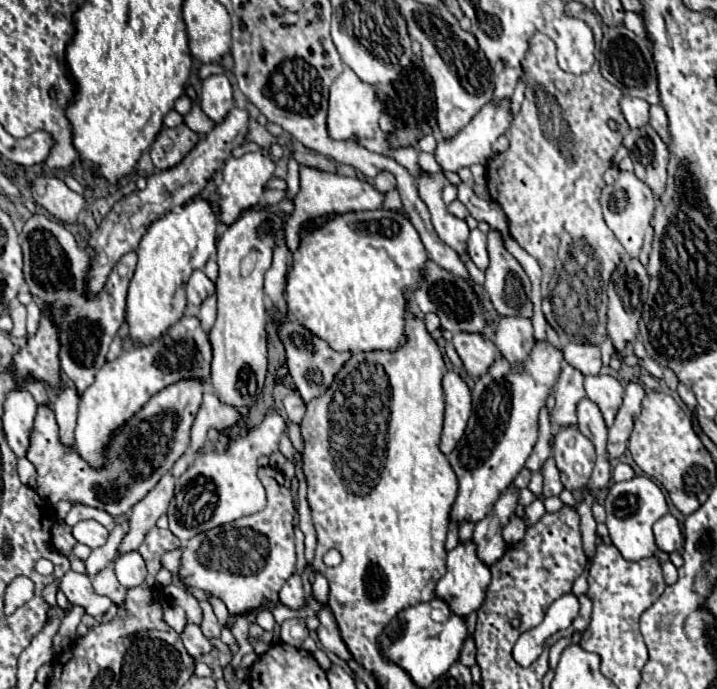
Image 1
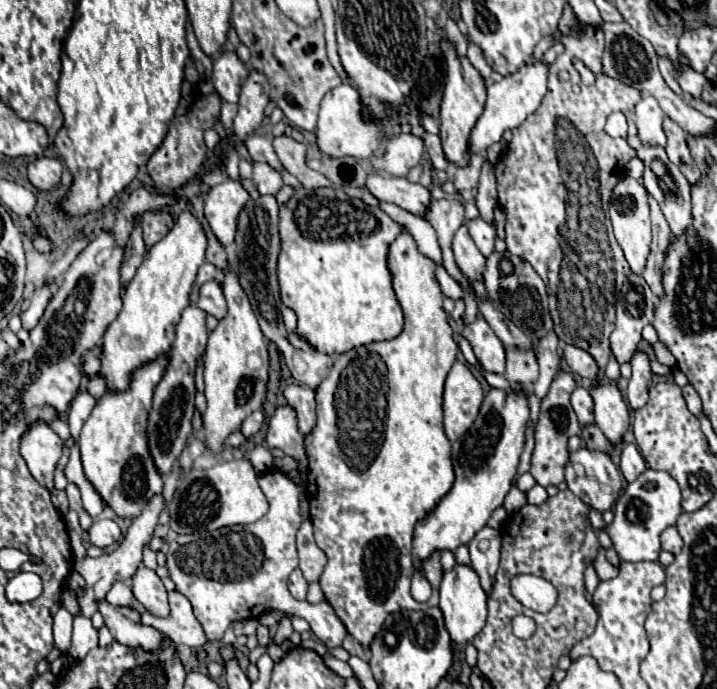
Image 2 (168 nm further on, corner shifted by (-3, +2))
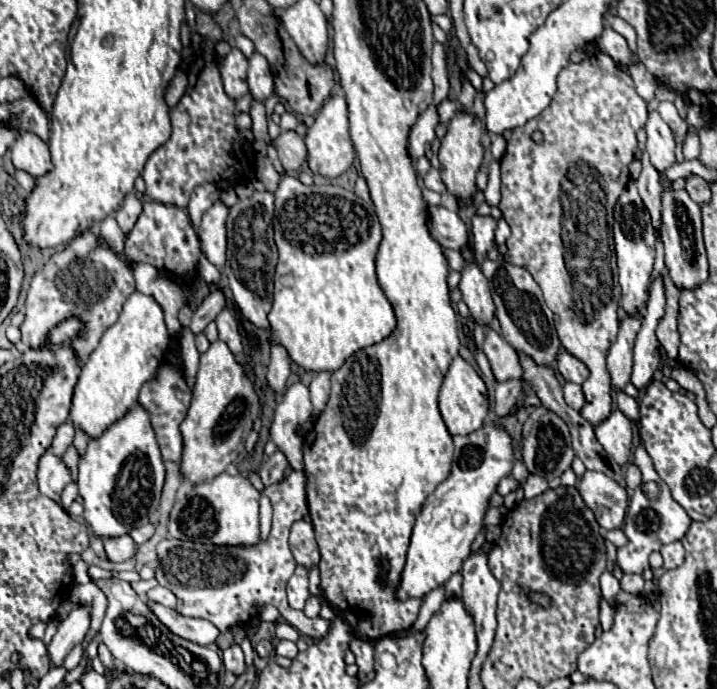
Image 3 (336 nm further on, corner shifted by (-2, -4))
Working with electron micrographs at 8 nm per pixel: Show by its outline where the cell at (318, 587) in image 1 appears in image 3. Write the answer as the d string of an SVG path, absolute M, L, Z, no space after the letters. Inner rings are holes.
M311 595L311 597L307 599L307 603L305 603L303 613L305 613L307 617L317 617L319 611L321 611L321 605L323 605L323 599L317 597L317 595Z

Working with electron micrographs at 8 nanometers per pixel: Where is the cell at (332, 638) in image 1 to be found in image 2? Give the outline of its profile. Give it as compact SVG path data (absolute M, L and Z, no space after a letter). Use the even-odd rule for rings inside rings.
M282 471L266 473L258 481L270 503L268 513L250 525L172 537L166 553L170 579L192 603L192 611L210 641L220 641L232 621L258 619L262 613L278 609L306 619L312 633L328 647L340 647L346 637L346 627L336 617L334 609L326 601L320 602L320 605L310 605L306 600L296 601L286 585L288 575L298 567L296 531L302 521L300 499L304 487L302 483L294 483Z

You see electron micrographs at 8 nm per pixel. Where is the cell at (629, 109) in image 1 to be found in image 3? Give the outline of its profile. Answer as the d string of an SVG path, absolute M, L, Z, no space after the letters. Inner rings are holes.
M659 111L649 113L649 119L645 123L645 133L647 133L645 151L649 153L653 167L661 173L663 169L675 163L675 141L669 125L661 119Z

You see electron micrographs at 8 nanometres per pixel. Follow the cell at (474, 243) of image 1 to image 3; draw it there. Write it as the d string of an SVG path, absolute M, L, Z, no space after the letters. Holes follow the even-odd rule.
M473 217L471 221L471 245L473 251L483 257L495 247L495 227L497 221L491 217Z

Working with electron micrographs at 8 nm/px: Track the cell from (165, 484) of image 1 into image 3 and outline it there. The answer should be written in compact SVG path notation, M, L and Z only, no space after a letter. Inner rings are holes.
M79 605L77 609L73 609L67 615L65 621L59 623L55 637L53 637L51 645L47 647L53 665L63 665L63 657L87 637L89 625L91 625L91 607L89 605Z

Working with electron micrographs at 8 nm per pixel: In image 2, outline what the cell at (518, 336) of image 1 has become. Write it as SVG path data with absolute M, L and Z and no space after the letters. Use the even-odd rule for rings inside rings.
M506 351L506 371L504 377L512 383L532 385L538 379L538 361L534 353L526 351Z

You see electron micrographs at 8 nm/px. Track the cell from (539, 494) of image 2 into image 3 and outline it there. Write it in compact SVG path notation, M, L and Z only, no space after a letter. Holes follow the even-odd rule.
M529 475L525 485L523 485L523 493L525 493L525 499L535 499L539 495L543 495L547 491L547 481L539 475Z

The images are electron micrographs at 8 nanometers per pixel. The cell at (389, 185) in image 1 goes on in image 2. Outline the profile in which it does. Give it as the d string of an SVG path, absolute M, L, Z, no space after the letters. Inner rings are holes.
M398 133L388 143L384 151L374 157L374 167L396 177L406 177L406 173L420 163L424 153L424 141L414 133Z

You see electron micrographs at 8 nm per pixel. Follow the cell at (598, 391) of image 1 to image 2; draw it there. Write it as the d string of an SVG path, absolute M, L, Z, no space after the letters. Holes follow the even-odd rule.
M598 383L590 389L594 399L594 421L612 445L624 439L630 425L630 411L614 383Z

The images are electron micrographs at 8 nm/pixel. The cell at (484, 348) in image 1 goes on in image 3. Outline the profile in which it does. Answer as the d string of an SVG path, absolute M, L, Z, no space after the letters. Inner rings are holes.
M493 329L485 331L485 341L483 341L483 353L489 359L491 371L497 381L507 381L507 379L519 379L523 373L519 367L519 357L515 349L501 339Z

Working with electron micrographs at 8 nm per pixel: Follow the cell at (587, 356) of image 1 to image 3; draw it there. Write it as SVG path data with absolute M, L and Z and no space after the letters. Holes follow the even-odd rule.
M563 351L557 357L557 367L559 367L559 373L565 377L565 381L571 381L571 383L581 385L589 377L589 369L585 367L585 363L581 363L577 357L573 357L567 351Z

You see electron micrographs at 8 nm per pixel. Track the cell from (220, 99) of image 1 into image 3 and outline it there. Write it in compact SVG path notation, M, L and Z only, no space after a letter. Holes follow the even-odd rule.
M233 47L231 53L221 61L219 71L221 71L225 93L233 101L241 99L249 91L247 79L245 79L247 77L247 59L243 57L243 53L237 47Z

